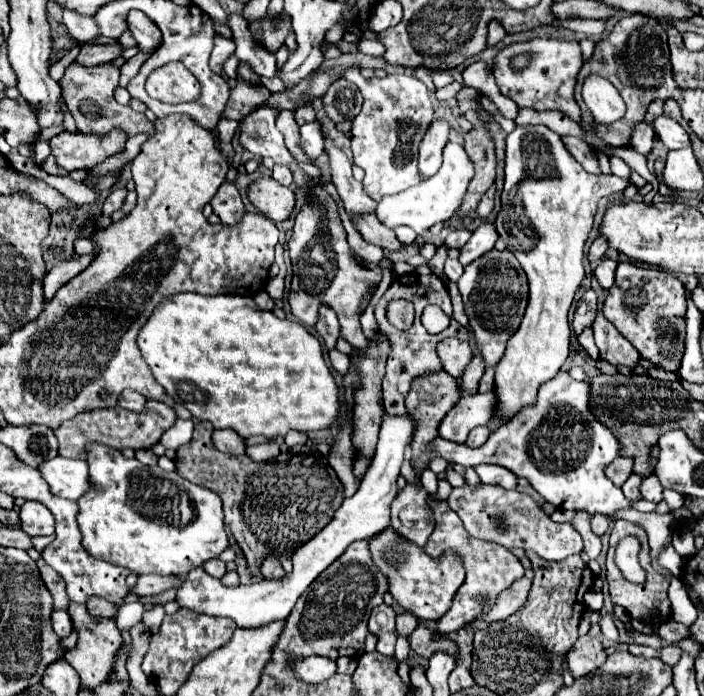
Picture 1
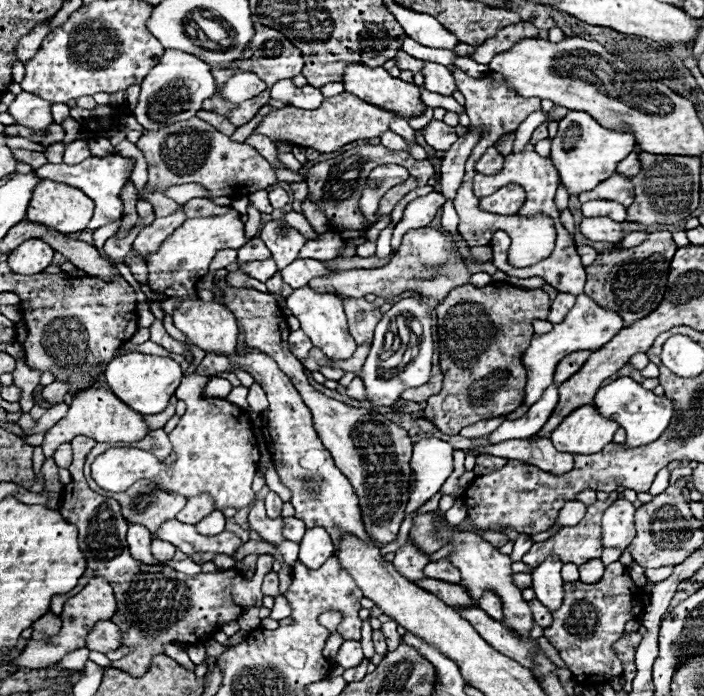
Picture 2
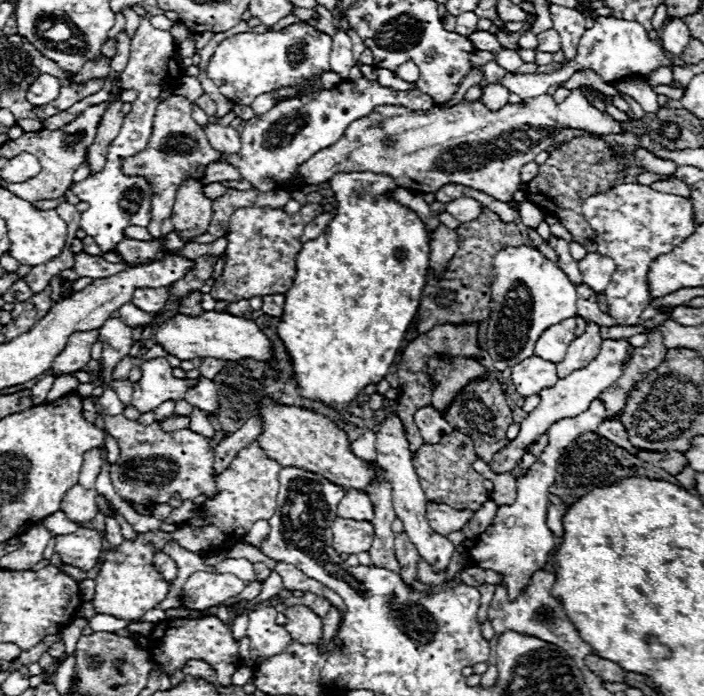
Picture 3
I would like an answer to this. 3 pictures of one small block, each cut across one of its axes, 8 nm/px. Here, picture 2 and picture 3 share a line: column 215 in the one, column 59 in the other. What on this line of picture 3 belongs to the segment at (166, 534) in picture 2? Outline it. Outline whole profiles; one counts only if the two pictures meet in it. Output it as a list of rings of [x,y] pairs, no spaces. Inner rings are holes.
[[[78,528],[74,534],[56,536],[56,554],[64,564],[82,568],[84,572],[98,564],[102,538],[98,530]]]

